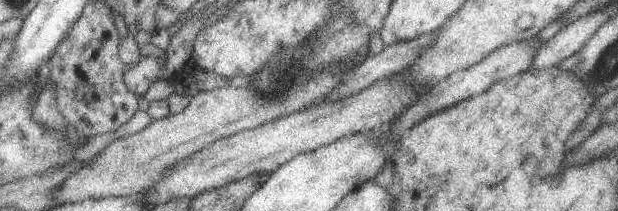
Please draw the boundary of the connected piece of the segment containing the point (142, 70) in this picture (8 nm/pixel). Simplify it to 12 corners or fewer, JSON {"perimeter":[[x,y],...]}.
{"perimeter":[[142,56],[125,66],[125,81],[138,96],[163,78],[166,62]]}

